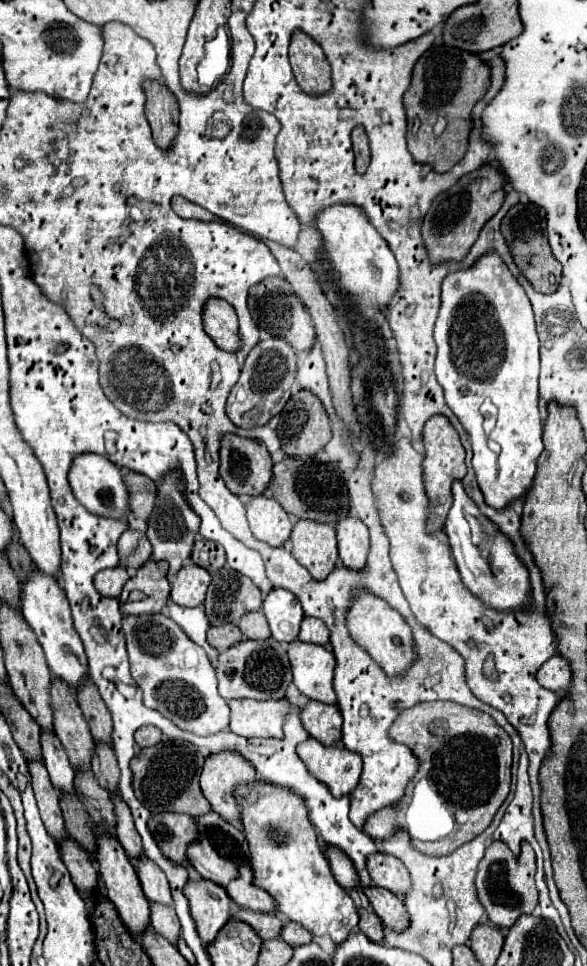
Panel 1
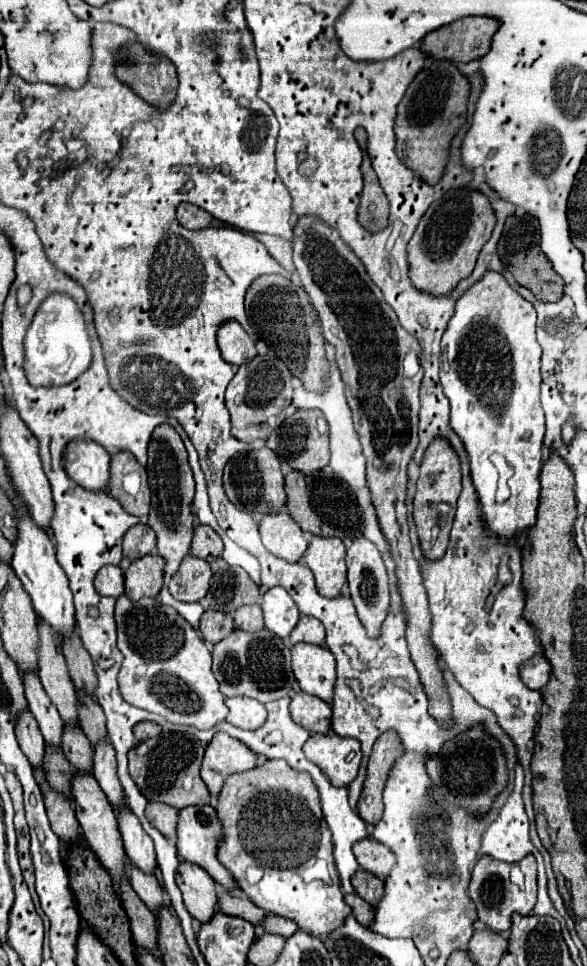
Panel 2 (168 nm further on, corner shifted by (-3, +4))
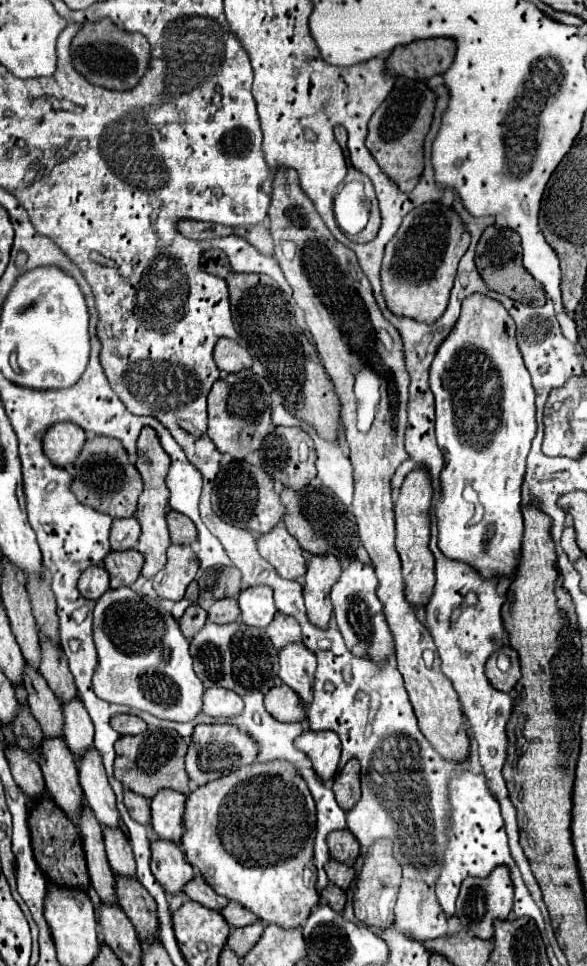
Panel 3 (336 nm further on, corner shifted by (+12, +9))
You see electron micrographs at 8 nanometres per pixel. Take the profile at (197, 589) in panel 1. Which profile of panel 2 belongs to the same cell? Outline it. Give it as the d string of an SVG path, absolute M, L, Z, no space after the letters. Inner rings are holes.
M187 555L169 583L169 591L177 601L199 601L207 595L211 567L207 561Z

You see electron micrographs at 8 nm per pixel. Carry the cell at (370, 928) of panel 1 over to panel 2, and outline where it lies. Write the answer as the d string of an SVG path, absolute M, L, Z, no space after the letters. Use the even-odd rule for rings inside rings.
M351 893L351 895L345 895L345 903L351 907L355 919L363 927L371 927L371 923L373 923L373 907L367 901L363 901L363 899L359 899L359 895Z

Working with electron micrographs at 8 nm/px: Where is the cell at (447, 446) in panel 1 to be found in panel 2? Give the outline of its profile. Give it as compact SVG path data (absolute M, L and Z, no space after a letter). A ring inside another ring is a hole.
M435 439L425 451L425 457L421 461L417 491L413 497L413 523L417 529L421 549L427 555L427 559L441 559L447 551L449 531L453 525L459 493L461 493L459 457L445 439Z

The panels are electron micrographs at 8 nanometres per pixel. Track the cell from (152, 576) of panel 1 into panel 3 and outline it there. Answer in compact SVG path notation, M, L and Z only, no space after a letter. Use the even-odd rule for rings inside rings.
M138 550L110 552L104 558L104 566L110 574L110 588L130 586L140 576L140 570L144 566L144 556Z

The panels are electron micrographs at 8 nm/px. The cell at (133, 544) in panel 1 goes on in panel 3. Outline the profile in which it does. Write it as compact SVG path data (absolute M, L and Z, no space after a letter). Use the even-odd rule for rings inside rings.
M134 516L114 520L110 532L110 546L112 550L130 550L138 546L140 538L140 524Z

